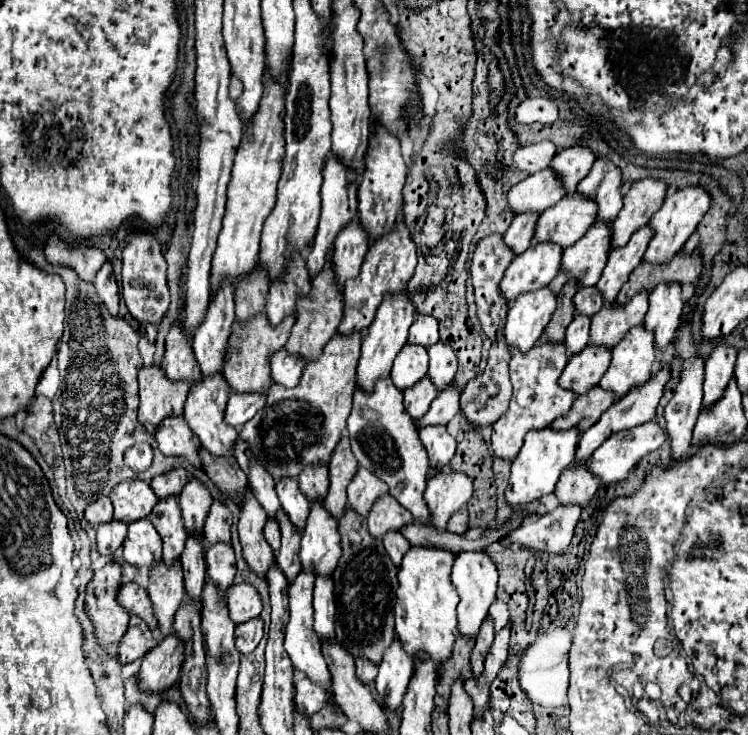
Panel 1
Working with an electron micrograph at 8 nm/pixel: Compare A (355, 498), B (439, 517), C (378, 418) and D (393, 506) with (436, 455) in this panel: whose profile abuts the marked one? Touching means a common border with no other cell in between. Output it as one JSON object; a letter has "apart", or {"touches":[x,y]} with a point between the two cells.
{"A":"apart","B":{"touches":[439,470]},"C":{"touches":[425,451]},"D":"apart"}

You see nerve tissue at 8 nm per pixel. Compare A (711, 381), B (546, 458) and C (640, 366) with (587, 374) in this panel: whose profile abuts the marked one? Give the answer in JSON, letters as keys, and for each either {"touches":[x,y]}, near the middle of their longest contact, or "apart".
{"A":"apart","B":"apart","C":{"touches":[607,368]}}

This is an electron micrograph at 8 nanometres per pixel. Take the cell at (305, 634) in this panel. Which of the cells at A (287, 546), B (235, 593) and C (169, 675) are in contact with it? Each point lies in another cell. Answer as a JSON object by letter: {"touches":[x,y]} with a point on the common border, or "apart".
{"A":{"touches":[294,578]},"B":"apart","C":"apart"}

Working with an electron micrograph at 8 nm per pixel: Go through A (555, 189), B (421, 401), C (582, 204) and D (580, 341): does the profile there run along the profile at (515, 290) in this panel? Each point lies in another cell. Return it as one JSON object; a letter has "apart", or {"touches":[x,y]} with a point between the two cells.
{"A":"apart","B":"apart","C":{"touches":[548,241]},"D":"apart"}

